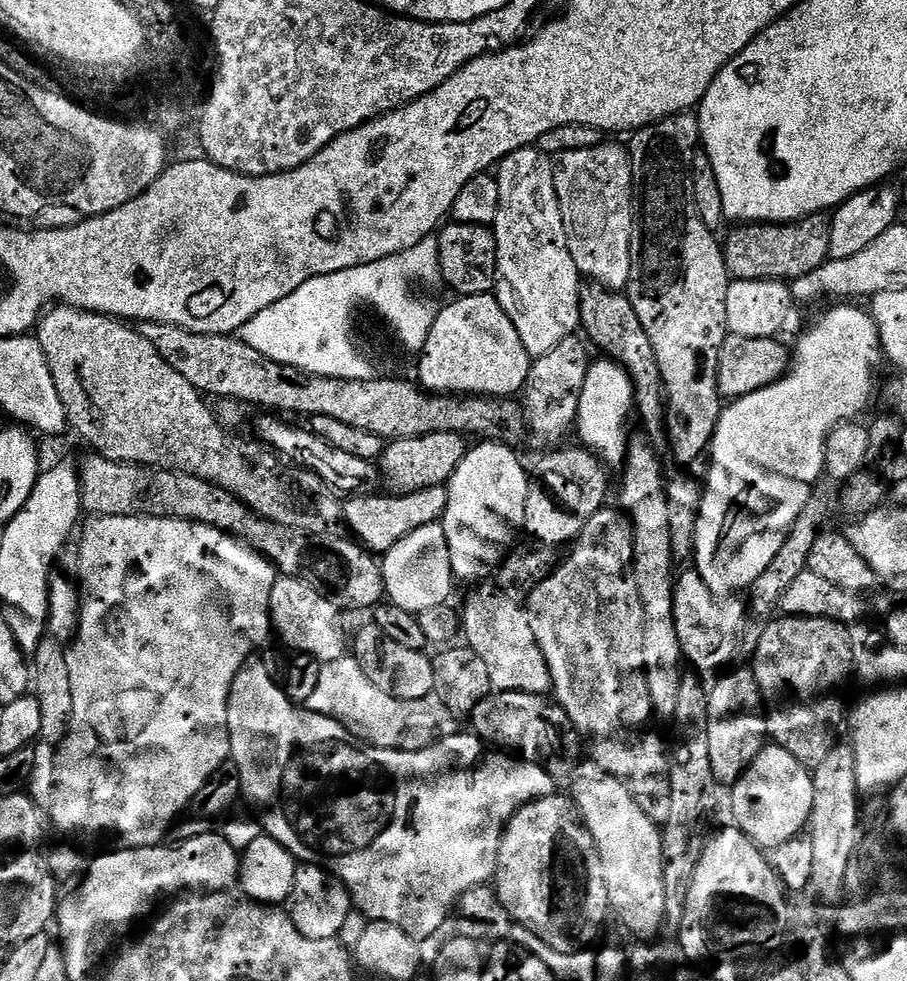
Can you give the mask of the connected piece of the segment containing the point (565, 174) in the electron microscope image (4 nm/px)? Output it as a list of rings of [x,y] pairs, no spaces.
[[[605,142],[587,148],[586,150],[566,150],[561,156],[555,157],[552,165],[554,170],[554,190],[558,194],[558,206],[562,210],[562,222],[566,226],[566,238],[570,246],[570,254],[574,258],[574,266],[578,266],[581,277],[585,281],[591,282],[593,285],[606,288],[609,290],[624,290],[628,287],[628,279],[630,278],[630,238],[632,237],[632,214],[634,205],[632,203],[632,158],[627,147],[624,148],[620,144],[611,144]]]

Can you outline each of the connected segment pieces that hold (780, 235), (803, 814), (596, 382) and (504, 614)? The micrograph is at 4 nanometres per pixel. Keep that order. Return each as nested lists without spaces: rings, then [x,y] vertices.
[[[827,215],[807,216],[791,224],[741,223],[728,237],[723,237],[722,247],[728,275],[732,280],[783,280],[791,282],[818,270],[830,258],[830,220]]]
[[[769,743],[754,758],[754,762],[750,762],[750,766],[742,773],[739,780],[731,785],[732,792],[732,820],[731,823],[740,831],[745,832],[751,838],[752,843],[761,850],[771,850],[782,846],[782,842],[790,842],[795,836],[801,835],[807,829],[808,819],[810,818],[810,810],[814,806],[814,782],[812,781],[812,773],[809,769],[802,766],[802,762],[798,762],[798,758],[794,758],[794,754],[790,754],[790,750],[782,750],[777,744]]]
[[[600,358],[597,362],[589,363],[586,382],[582,386],[582,398],[578,402],[574,432],[580,435],[579,443],[587,448],[593,456],[599,458],[609,469],[619,469],[628,452],[628,415],[634,412],[634,393],[632,379],[626,370],[612,358]]]
[[[484,582],[476,588],[468,596],[468,601],[465,602],[464,608],[462,607],[462,636],[465,640],[467,647],[474,650],[474,654],[478,654],[478,658],[482,658],[482,662],[486,662],[486,670],[490,673],[490,682],[493,689],[497,692],[525,692],[526,694],[538,694],[539,696],[548,696],[552,692],[552,679],[550,678],[550,670],[546,658],[542,654],[542,650],[538,646],[538,642],[534,638],[534,630],[530,630],[530,618],[526,611],[525,605],[519,600],[510,598],[502,589],[492,582]]]

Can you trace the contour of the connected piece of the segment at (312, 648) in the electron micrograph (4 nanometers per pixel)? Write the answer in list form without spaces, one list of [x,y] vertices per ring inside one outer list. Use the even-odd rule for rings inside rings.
[[[280,576],[274,582],[274,590],[270,590],[270,614],[272,615],[271,627],[276,636],[280,635],[279,643],[293,653],[310,654],[318,658],[321,664],[329,664],[342,658],[349,651],[350,636],[349,633],[348,636],[344,633],[344,620],[340,617],[343,616],[341,609],[336,608],[334,602],[330,602],[330,598],[314,590],[310,582],[302,582],[297,576]]]

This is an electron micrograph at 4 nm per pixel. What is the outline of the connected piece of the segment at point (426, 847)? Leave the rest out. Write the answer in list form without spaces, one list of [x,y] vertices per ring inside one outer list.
[[[260,658],[247,660],[242,670],[238,670],[234,686],[230,686],[229,730],[232,751],[230,760],[240,771],[240,791],[245,801],[248,799],[250,803],[256,804],[263,831],[279,842],[297,861],[314,864],[331,872],[351,896],[355,911],[367,916],[369,921],[394,922],[394,926],[402,926],[402,930],[406,930],[410,938],[418,941],[430,938],[430,934],[434,934],[434,930],[438,930],[438,926],[453,915],[460,899],[468,890],[487,885],[495,877],[504,826],[517,808],[543,796],[551,796],[558,788],[557,781],[553,780],[551,774],[537,764],[529,764],[527,760],[513,758],[511,755],[499,756],[496,753],[499,751],[496,750],[486,750],[484,741],[475,734],[447,736],[444,740],[431,744],[429,748],[419,748],[413,752],[403,752],[397,748],[373,748],[350,734],[350,730],[343,728],[334,718],[309,712],[307,707],[293,704],[289,696],[282,694],[278,681],[270,678],[270,673],[266,671],[263,659]]]

